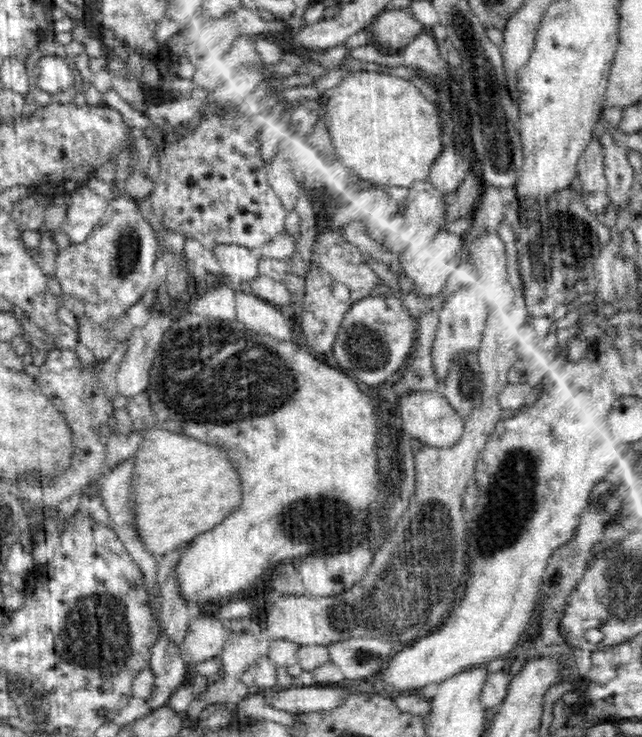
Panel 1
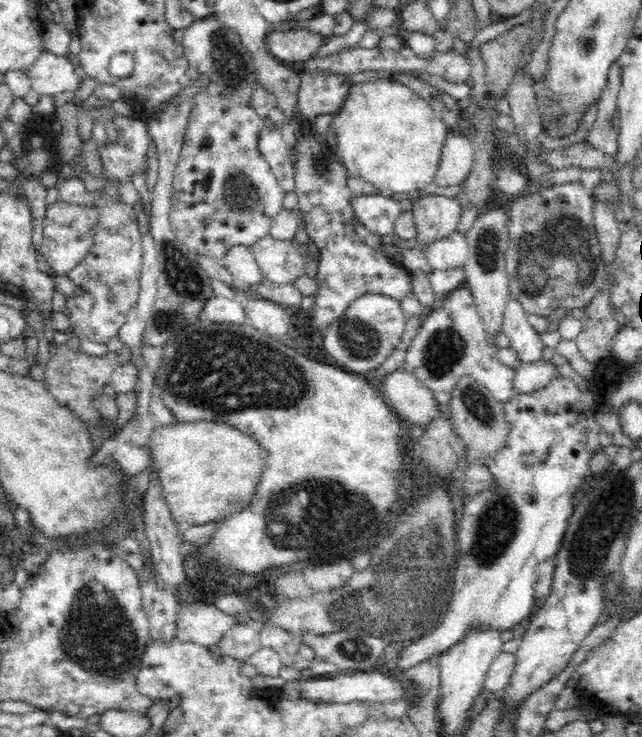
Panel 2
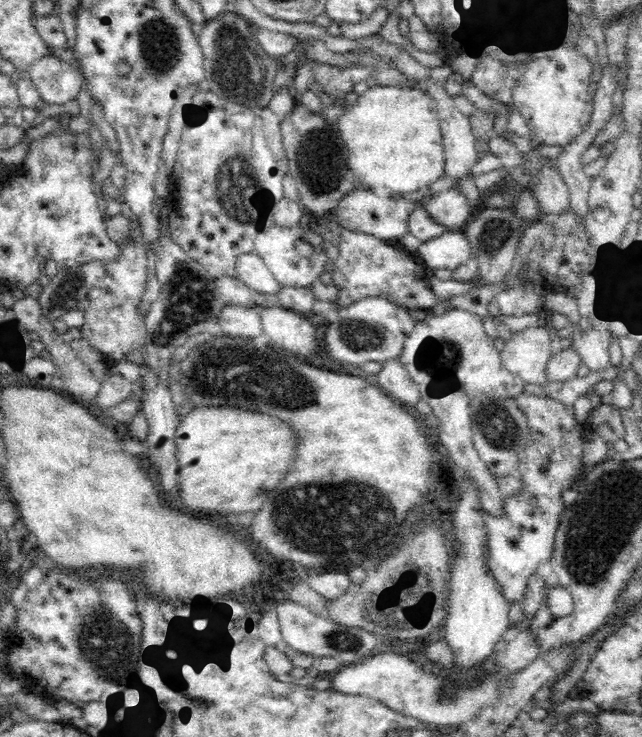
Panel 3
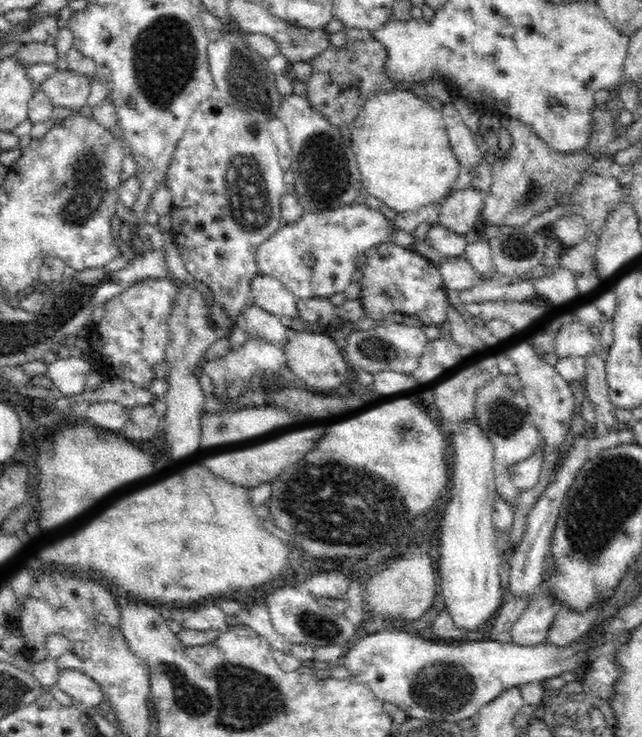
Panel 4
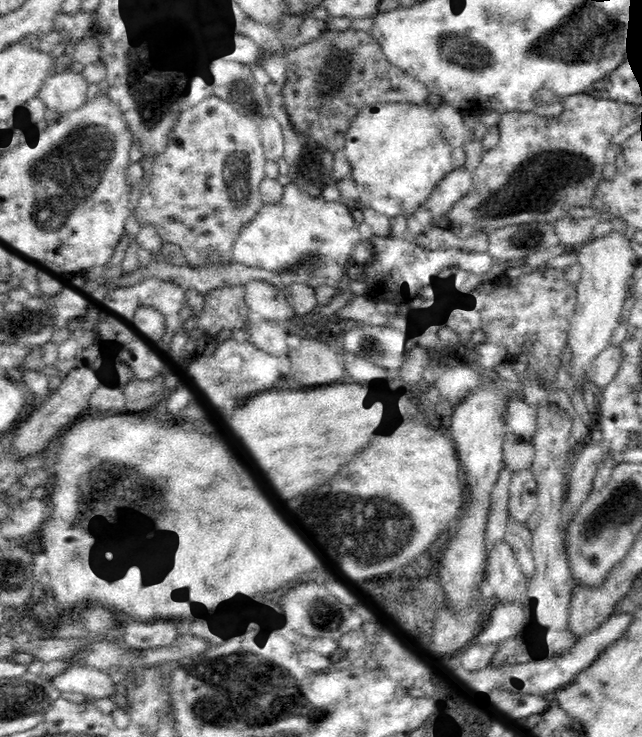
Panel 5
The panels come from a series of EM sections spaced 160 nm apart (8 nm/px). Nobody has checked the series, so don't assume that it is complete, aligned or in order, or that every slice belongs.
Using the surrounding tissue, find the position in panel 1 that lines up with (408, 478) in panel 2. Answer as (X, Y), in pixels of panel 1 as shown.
(413, 483)

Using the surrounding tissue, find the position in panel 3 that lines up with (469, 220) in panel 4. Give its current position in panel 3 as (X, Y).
(462, 206)

